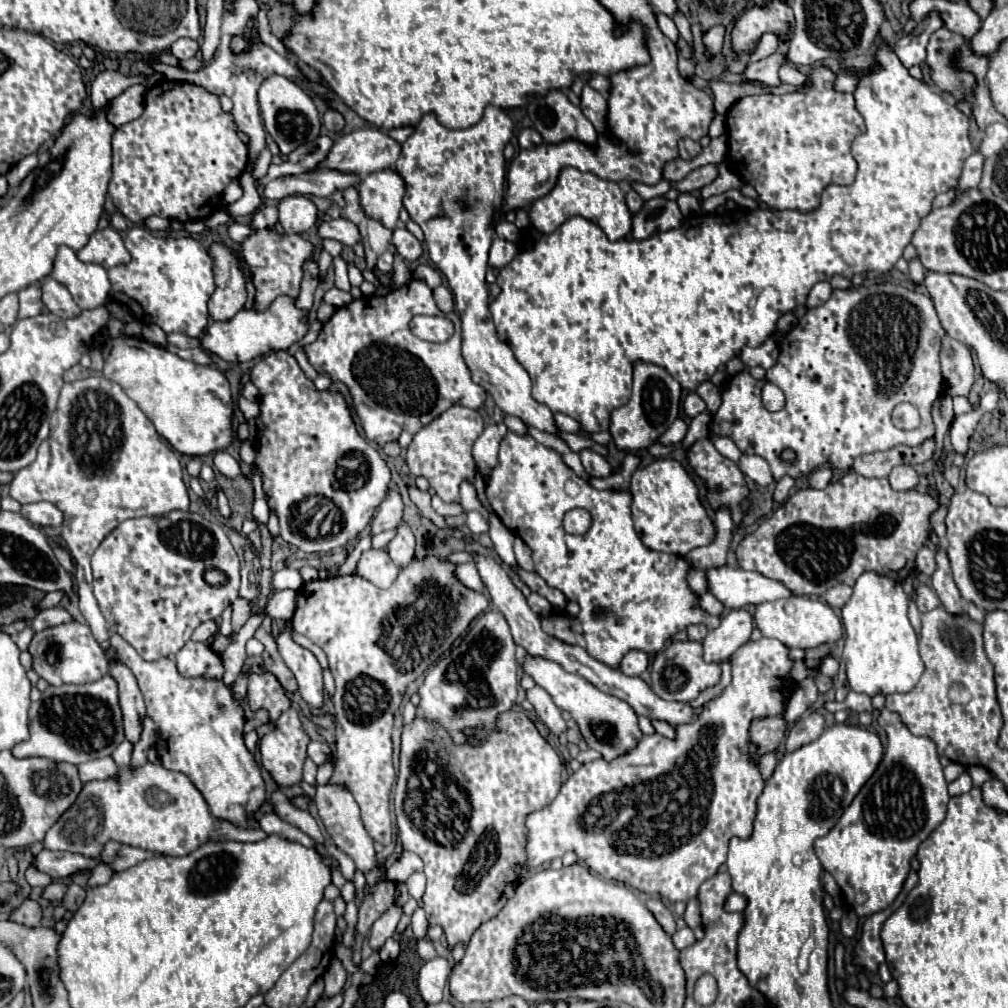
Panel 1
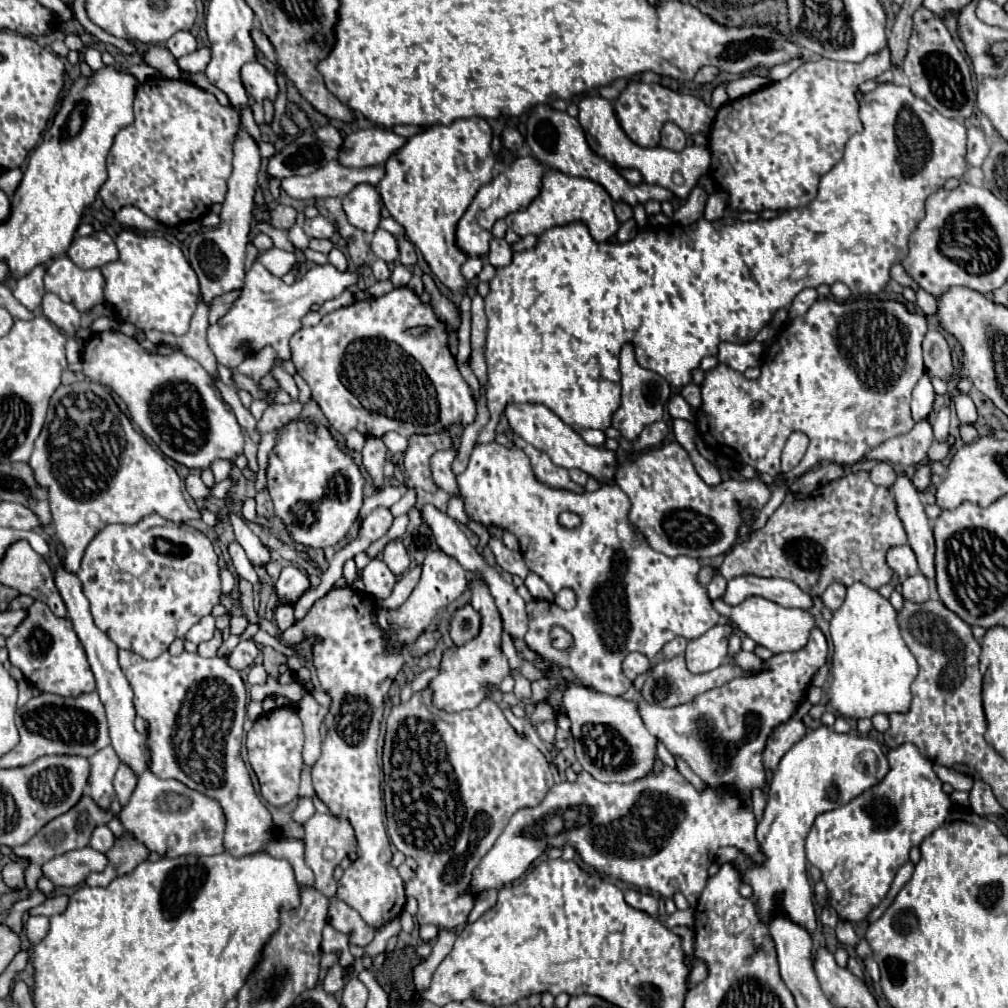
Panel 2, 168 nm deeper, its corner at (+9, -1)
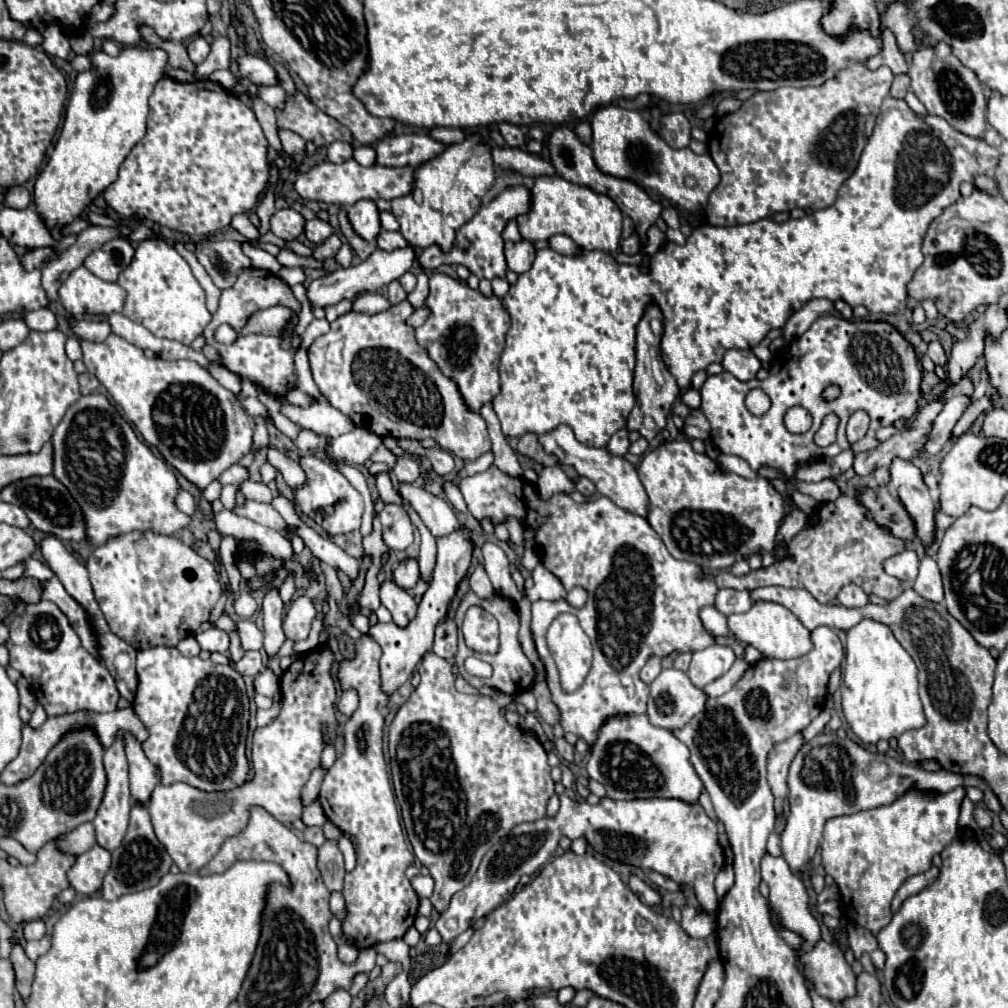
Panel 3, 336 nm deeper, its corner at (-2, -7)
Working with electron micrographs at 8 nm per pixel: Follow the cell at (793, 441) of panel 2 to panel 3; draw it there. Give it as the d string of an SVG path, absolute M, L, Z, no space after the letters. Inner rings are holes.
M834 413L826 415L820 429L816 431L816 437L814 437L816 445L820 445L820 447L830 445L836 439L836 429L838 429L838 417Z

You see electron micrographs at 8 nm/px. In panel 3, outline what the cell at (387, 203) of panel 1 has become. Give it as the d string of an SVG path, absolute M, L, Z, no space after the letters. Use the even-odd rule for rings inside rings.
M364 199L358 201L350 207L348 211L348 219L354 227L354 231L366 239L366 241L374 241L380 233L380 217L378 217L378 207L374 205L374 201Z

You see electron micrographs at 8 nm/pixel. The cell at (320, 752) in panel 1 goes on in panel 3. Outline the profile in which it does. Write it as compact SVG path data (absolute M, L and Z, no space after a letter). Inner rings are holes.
M320 801L310 803L310 805L302 811L302 823L308 825L308 827L312 827L312 825L322 827L322 825L326 823L326 817L324 817L324 811L322 811L322 807L320 807Z

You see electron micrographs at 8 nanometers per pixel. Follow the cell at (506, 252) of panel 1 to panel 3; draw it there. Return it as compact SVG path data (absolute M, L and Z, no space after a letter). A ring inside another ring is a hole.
M508 241L504 247L504 255L508 261L508 269L514 273L526 273L532 265L532 257L536 257L536 247L532 241Z

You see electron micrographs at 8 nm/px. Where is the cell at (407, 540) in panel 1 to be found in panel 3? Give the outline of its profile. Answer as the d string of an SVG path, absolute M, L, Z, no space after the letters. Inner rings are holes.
M406 559L394 569L394 581L404 591L410 591L418 583L418 579L420 579L420 571L418 571L418 563L414 559Z

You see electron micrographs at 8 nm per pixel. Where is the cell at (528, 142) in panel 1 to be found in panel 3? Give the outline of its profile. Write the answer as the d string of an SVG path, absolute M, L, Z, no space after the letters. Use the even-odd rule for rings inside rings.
M499 123L498 131L509 147L526 150L527 138L518 126L511 123Z

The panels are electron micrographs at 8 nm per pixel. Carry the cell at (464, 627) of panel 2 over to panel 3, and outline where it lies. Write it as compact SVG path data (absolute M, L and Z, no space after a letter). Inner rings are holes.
M468 591L468 593L462 597L462 601L460 601L460 605L458 605L458 611L456 611L456 615L454 615L454 621L456 621L456 625L458 625L458 627L462 627L464 613L466 613L466 609L468 609L470 605L478 605L478 607L482 607L482 609L490 611L490 613L498 619L498 623L500 623L500 651L498 651L496 655L476 653L476 651L472 651L472 649L468 649L468 647L466 647L466 643L464 643L464 639L462 639L462 631L460 631L458 653L456 653L456 665L458 665L458 669L460 669L462 679L466 679L466 681L468 681L472 687L476 687L476 689L478 689L478 687L482 687L482 685L488 685L488 687L492 687L492 689L496 689L496 691L502 691L502 693L506 693L506 695L518 695L518 693L524 693L524 691L532 689L536 671L534 671L532 663L528 661L528 657L524 655L524 651L522 651L522 647L520 647L520 641L518 641L520 617L518 617L518 613L516 613L516 605L514 605L510 599L502 597L500 593L496 593L492 599L484 601L484 599L480 599L480 597L476 597L476 593ZM468 655L474 655L474 657L478 657L478 659L482 659L482 661L490 663L490 665L492 665L492 671L494 671L494 673L492 673L492 677L490 677L490 679L480 679L480 677L470 675L470 673L464 669L464 659L466 659Z

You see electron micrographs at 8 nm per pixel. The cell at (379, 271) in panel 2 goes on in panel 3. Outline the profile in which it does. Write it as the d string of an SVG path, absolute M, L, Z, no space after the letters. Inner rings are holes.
M392 281L388 285L388 301L390 301L390 305L398 305L398 303L406 301L406 291L402 289L402 285L398 281Z

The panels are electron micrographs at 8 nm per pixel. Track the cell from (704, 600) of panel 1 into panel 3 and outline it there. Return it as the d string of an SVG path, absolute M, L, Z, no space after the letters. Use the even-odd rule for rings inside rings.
M756 601L750 611L740 613L740 615L730 615L728 627L740 643L756 647L764 657L794 659L794 657L806 655L812 649L810 631L786 607L782 607L778 603Z

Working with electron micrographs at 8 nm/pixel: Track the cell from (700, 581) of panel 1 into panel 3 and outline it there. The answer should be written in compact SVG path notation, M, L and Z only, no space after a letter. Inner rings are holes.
M840 495L834 503L822 503L818 511L810 517L810 523L802 533L798 533L790 543L790 559L778 561L768 569L750 571L744 577L734 577L728 571L714 575L714 581L720 589L756 589L764 585L780 585L810 591L816 601L830 603L836 599L842 585L856 583L866 593L874 593L882 599L896 599L902 593L900 581L884 573L884 559L900 553L904 543L896 537L890 537L874 521L866 519L866 511L856 499L856 495Z

